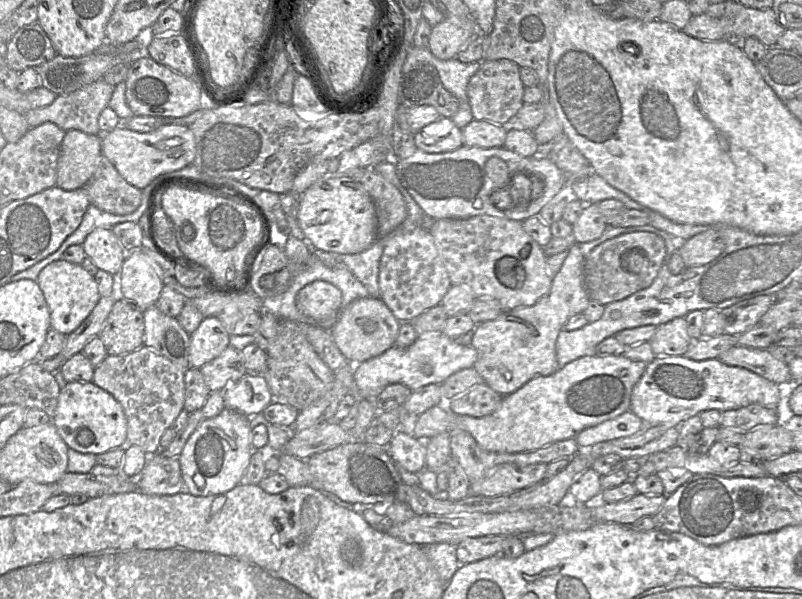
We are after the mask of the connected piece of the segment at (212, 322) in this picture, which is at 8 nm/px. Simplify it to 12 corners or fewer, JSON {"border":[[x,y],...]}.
{"border":[[218,317],[190,334],[190,366],[200,368],[230,345]]}

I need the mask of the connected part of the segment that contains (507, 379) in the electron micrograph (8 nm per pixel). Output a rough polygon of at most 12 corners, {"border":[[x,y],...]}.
{"border":[[580,243],[548,294],[476,325],[473,367],[506,396],[560,367],[590,301]]}

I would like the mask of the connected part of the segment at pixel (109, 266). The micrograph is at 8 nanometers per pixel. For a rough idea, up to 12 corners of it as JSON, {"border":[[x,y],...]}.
{"border":[[111,228],[82,246],[99,270],[118,277],[127,252]]}

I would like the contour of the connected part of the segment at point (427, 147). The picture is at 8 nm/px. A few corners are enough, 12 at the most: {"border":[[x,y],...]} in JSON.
{"border":[[440,117],[414,134],[417,149],[444,153],[463,145],[462,131]]}

